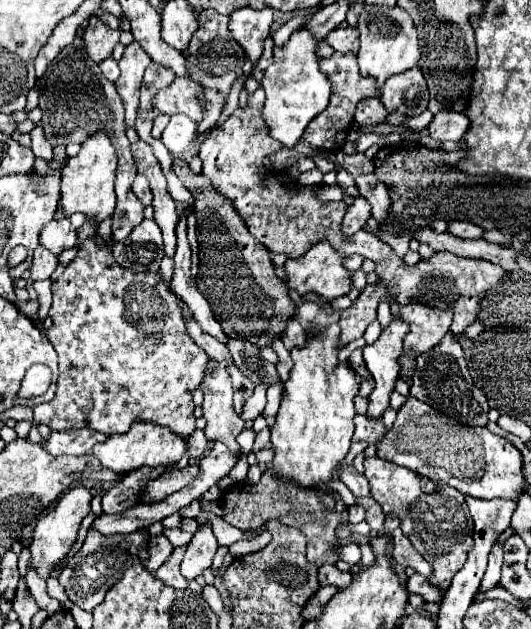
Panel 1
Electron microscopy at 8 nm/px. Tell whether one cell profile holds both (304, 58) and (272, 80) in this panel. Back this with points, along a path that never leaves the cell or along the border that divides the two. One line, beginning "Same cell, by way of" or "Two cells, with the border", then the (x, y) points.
Same cell, by way of (291, 72)

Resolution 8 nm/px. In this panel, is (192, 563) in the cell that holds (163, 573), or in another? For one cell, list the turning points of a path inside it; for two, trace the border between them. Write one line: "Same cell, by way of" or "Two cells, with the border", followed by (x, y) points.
Two cells, with the border (186, 546), (185, 557), (181, 562), (180, 571), (181, 574), (188, 581)

